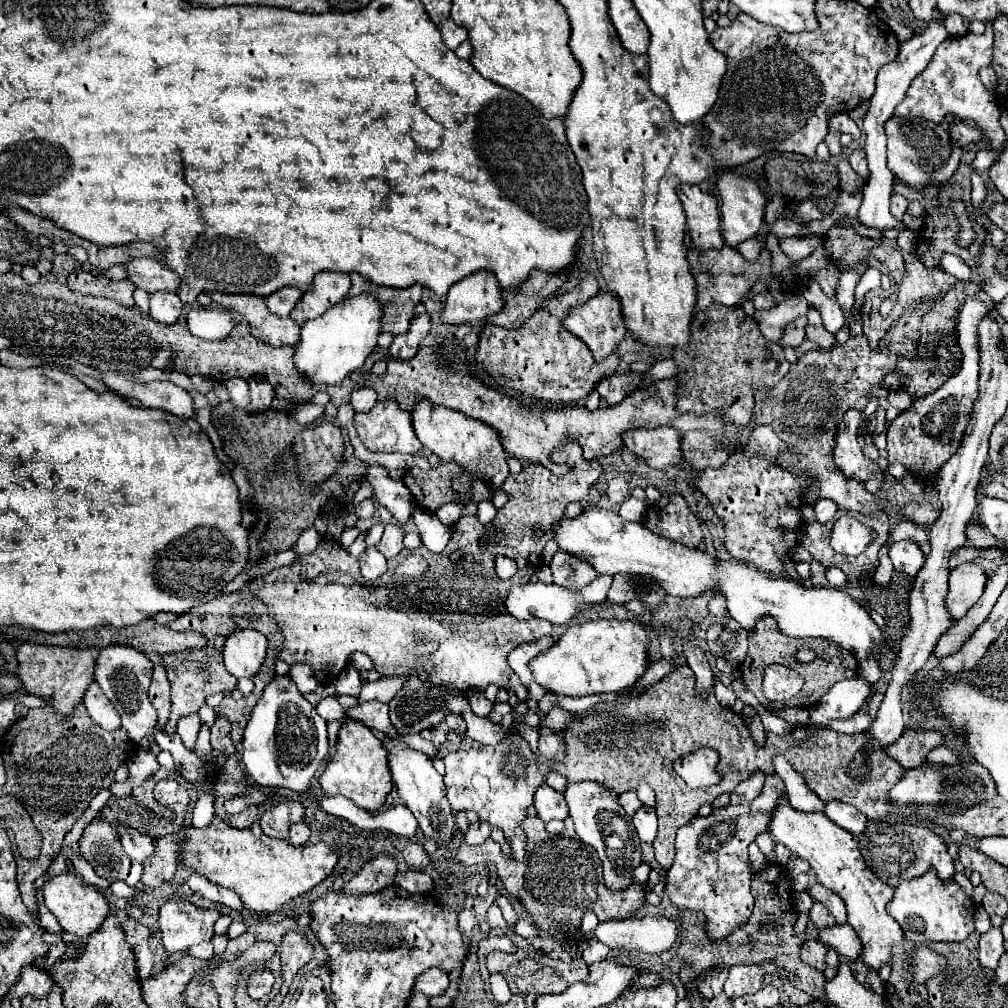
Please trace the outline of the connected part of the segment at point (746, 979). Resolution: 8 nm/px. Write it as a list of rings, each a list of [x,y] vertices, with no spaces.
[[[739,965],[739,967],[731,967],[729,969],[729,977],[723,985],[723,991],[729,999],[741,997],[741,995],[751,995],[755,991],[759,991],[763,985],[763,975],[765,969],[761,965]]]

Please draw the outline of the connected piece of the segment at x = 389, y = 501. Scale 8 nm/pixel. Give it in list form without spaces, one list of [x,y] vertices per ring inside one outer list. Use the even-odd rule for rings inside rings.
[[[369,465],[365,473],[365,481],[369,481],[375,491],[373,499],[379,505],[387,507],[387,511],[393,515],[397,523],[405,523],[413,515],[415,501],[413,501],[411,491],[401,481],[389,479],[385,467]]]

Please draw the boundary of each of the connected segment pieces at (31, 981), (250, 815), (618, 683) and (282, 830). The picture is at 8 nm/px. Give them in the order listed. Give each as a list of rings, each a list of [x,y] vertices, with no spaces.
[[[31,965],[31,967],[23,967],[23,975],[19,975],[19,983],[15,983],[15,987],[11,987],[9,997],[23,997],[23,995],[35,995],[35,997],[43,997],[51,991],[54,981],[51,975],[47,975],[45,969]]]
[[[249,805],[239,815],[227,815],[227,823],[231,827],[237,827],[237,829],[249,829],[249,825],[257,819],[257,815],[259,815],[259,807],[257,805]]]
[[[587,621],[569,627],[557,643],[529,661],[533,679],[553,695],[585,697],[633,685],[647,669],[647,629],[633,621]]]
[[[277,803],[261,815],[261,829],[267,837],[287,839],[287,831],[293,823],[303,821],[305,809],[301,803]]]

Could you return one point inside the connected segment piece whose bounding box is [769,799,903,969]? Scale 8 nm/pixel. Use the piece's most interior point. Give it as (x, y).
(834, 854)

